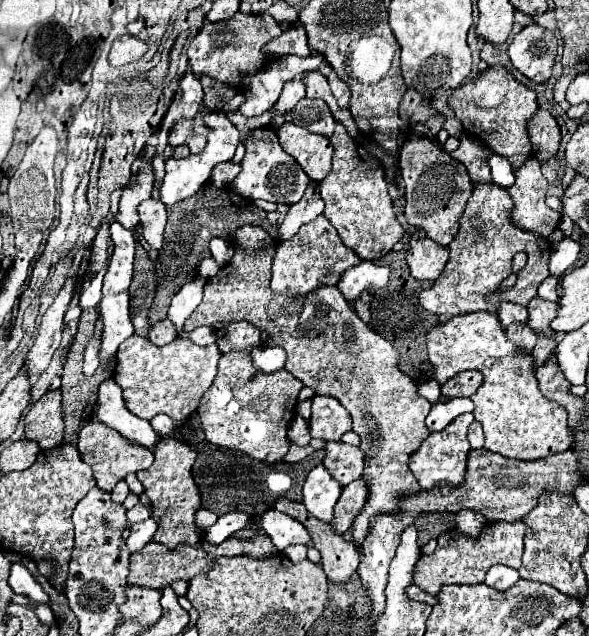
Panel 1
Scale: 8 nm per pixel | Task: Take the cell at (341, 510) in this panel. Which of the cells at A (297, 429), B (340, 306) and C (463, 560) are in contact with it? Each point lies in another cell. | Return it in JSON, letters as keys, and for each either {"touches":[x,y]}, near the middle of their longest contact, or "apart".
{"A":"apart","B":{"touches":[366,501]},"C":"apart"}

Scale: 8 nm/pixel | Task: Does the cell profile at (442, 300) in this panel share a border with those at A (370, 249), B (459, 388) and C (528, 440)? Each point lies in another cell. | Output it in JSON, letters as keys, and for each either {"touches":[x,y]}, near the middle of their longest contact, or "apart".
{"A":"apart","B":"apart","C":{"touches":[468,312]}}

